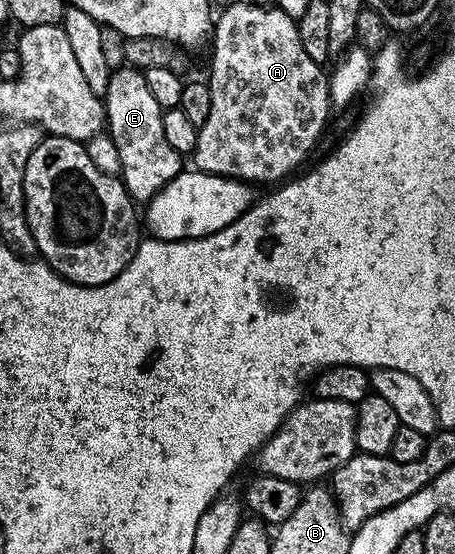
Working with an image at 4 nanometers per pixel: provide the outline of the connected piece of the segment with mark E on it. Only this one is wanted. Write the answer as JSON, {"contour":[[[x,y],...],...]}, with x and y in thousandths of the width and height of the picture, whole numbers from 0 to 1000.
{"contour":[[[284,119],[253,125],[224,182],[235,244],[244,245],[251,264],[259,264],[264,318],[273,341],[292,363],[323,365],[338,359],[341,352],[400,309],[400,282],[382,271],[382,264],[365,256],[365,242],[356,242],[360,202],[347,191],[338,170],[330,170],[316,130]]]}

